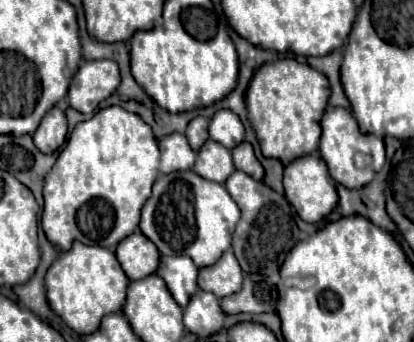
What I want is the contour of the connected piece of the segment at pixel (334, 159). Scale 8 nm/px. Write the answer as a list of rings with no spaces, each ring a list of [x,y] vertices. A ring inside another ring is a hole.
[[[328,106],[324,118],[322,118],[322,140],[320,140],[320,154],[328,166],[328,172],[330,176],[334,178],[334,182],[346,186],[346,188],[362,188],[366,186],[374,174],[384,166],[384,140],[382,138],[376,138],[374,134],[362,134],[358,130],[358,122],[356,118],[352,116],[350,110],[346,108],[334,108],[334,106]],[[354,154],[366,154],[370,156],[370,166],[368,168],[358,168],[354,164]]]

